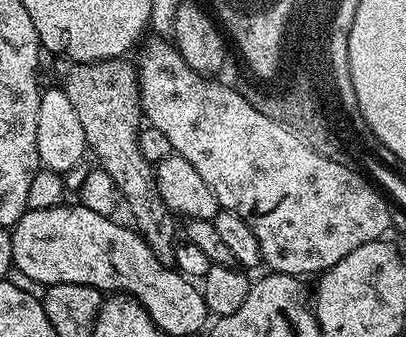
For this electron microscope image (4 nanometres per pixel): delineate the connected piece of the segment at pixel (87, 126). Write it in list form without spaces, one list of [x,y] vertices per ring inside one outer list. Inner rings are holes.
[[[131,59],[102,60],[94,64],[73,63],[72,69],[64,76],[62,89],[74,106],[78,119],[82,122],[85,142],[100,159],[104,167],[103,175],[116,183],[123,207],[128,207],[132,215],[131,223],[140,237],[154,250],[154,258],[162,266],[173,267],[176,263],[177,217],[162,202],[158,194],[158,182],[153,165],[140,149],[140,129],[142,127],[142,109],[140,106],[140,81],[137,69]]]

